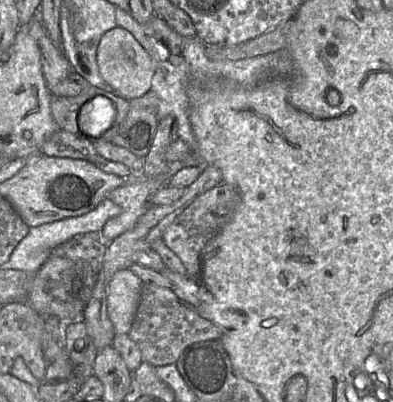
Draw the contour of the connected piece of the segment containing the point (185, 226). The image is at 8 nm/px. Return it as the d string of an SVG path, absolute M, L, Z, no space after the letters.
M222 182L198 196L165 229L163 241L181 259L190 276L197 277L201 251L231 220L240 201L238 190Z

